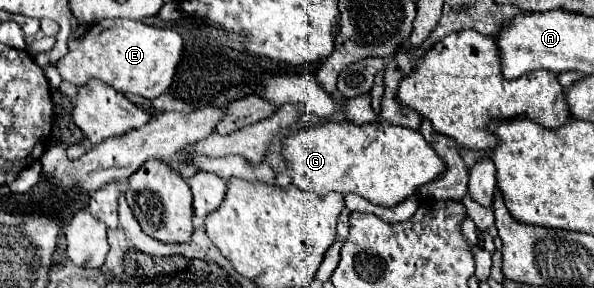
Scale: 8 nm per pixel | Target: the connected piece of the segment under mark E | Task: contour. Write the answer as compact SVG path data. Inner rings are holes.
M103 19L81 39L69 39L67 45L67 55L57 61L57 71L65 81L83 87L91 79L99 79L121 93L131 91L153 99L169 89L181 59L183 41L173 29L159 29L133 19Z

